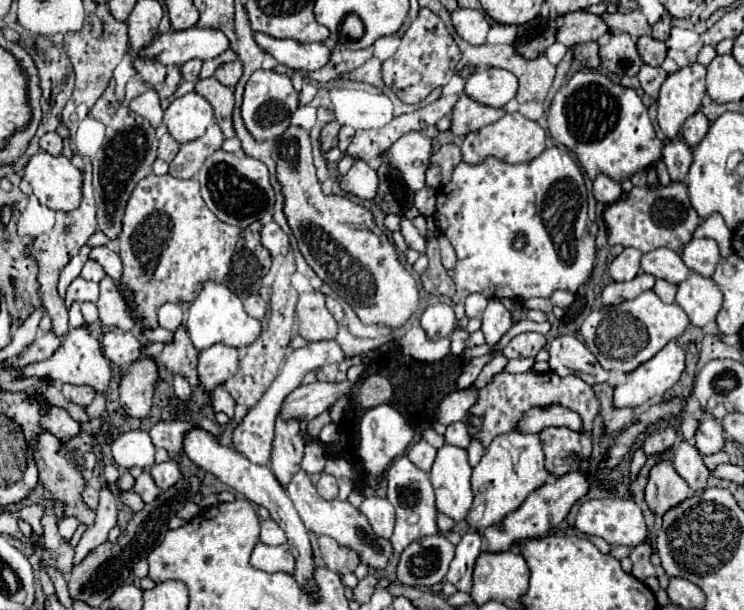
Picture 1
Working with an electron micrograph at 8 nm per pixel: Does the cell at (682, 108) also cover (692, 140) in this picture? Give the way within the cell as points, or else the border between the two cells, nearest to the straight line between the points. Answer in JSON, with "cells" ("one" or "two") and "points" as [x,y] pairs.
{"cells":"two","points":[[679,136],[683,124],[685,123],[685,120],[687,120],[689,116],[695,114],[695,112],[700,111]]}

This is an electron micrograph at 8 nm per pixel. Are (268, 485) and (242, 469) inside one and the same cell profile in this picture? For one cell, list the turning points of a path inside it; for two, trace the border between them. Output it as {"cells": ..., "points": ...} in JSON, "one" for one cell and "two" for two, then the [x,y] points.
{"cells":"one","points":[[254,486]]}

